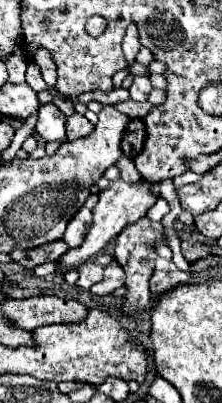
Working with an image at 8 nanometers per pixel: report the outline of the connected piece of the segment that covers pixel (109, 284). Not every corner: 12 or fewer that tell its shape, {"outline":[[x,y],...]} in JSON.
{"outline":[[113,259],[103,281],[91,287],[95,295],[111,295],[125,283],[121,265]]}

